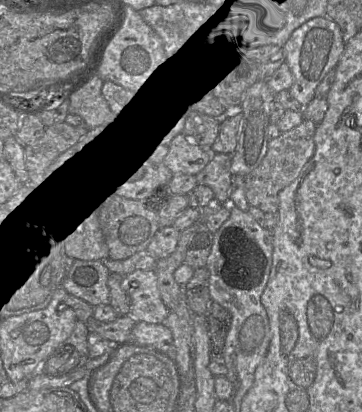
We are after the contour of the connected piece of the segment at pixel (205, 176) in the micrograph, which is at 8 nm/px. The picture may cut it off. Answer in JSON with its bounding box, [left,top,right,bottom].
[195,153,231,203]

